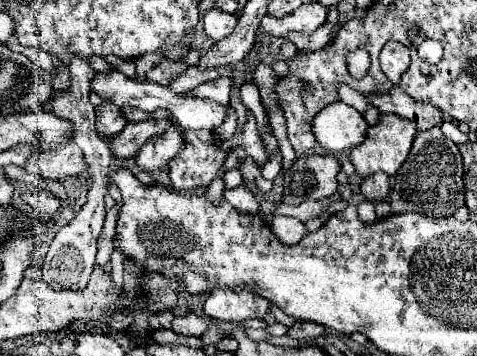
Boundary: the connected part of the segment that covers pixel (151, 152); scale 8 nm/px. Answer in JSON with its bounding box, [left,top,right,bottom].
[137,126,185,172]

